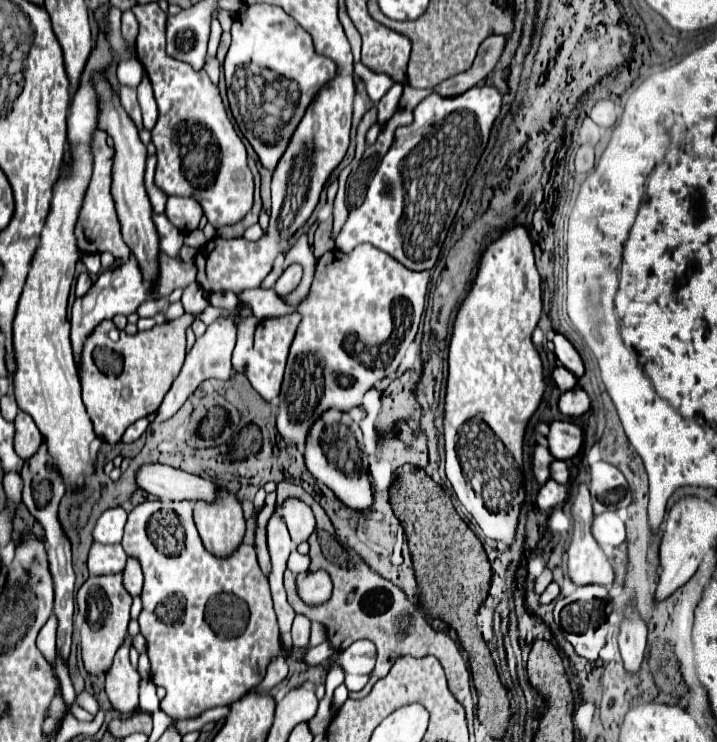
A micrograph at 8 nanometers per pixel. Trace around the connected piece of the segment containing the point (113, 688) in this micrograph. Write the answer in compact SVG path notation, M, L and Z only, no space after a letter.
M127 636L125 644L117 650L111 670L105 676L105 692L109 702L117 714L123 718L135 714L139 708L139 682L141 676L137 668L129 662L129 644L131 638Z

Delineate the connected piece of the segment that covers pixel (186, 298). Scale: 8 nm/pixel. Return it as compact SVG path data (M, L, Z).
M197 282L184 288L181 302L186 313L196 316L205 310L209 301L203 297L203 294L204 290Z

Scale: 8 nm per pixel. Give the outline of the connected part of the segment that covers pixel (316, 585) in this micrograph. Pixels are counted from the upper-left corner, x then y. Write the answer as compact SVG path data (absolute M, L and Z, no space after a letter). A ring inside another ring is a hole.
M325 570L303 572L297 576L297 594L307 604L325 604L331 592L333 592L333 582Z

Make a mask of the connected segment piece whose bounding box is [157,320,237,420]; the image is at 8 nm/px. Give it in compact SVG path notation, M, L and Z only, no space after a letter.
M217 320L213 322L211 326L207 326L207 332L197 338L193 350L187 354L185 358L185 366L179 374L179 378L173 382L171 390L167 392L163 404L159 406L159 416L157 420L167 420L171 418L181 406L183 402L193 394L193 390L203 382L203 380L209 380L209 378L217 378L217 380L229 380L233 376L233 366L231 366L231 354L235 348L235 324L233 320Z

